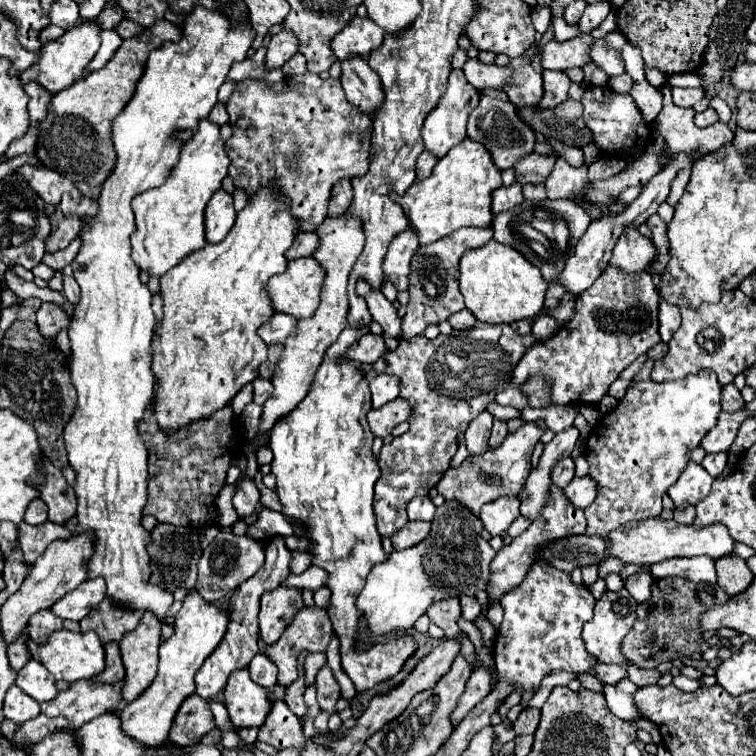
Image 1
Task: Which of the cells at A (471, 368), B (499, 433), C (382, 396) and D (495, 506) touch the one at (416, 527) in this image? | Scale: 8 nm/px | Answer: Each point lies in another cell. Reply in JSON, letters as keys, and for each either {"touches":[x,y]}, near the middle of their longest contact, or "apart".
{"A":{"touches":[399,530]},"B":"apart","C":"apart","D":"apart"}

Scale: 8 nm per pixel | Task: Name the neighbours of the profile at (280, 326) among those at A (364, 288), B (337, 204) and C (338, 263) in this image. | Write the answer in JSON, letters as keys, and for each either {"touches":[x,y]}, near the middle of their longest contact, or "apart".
{"A":"apart","B":"apart","C":{"touches":[291,332]}}

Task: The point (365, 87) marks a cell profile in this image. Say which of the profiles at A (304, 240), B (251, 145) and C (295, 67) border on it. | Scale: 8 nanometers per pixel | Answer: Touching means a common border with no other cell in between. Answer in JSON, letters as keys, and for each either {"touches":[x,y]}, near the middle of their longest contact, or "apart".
{"A":"apart","B":{"touches":[350,103]},"C":"apart"}

